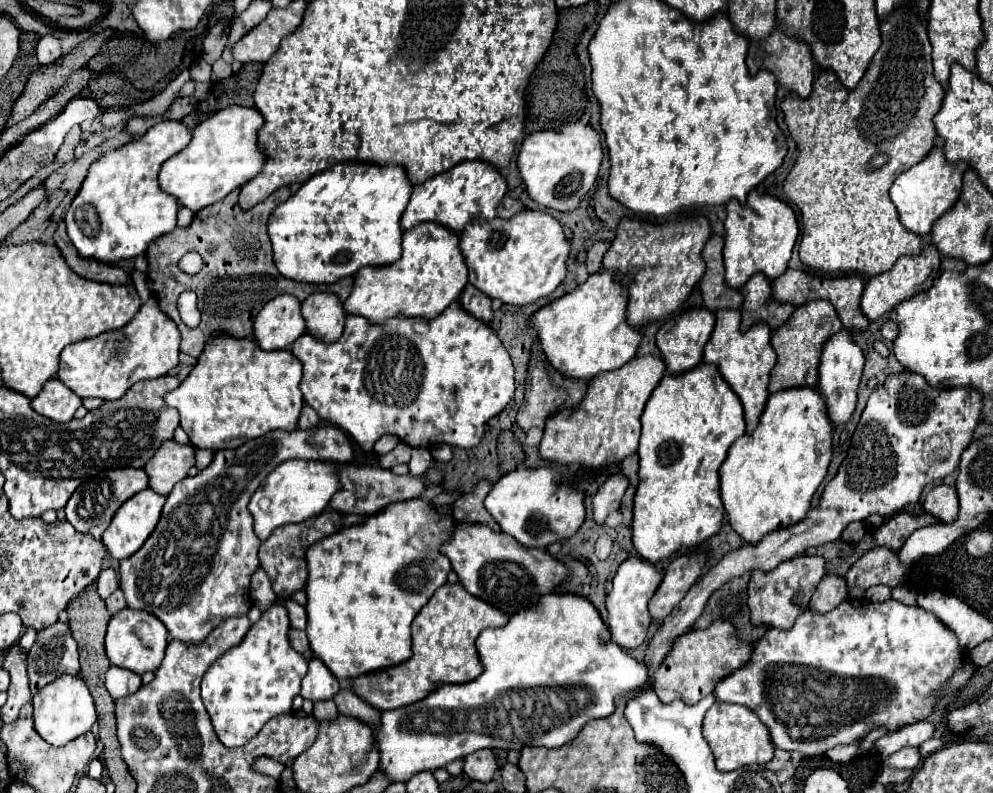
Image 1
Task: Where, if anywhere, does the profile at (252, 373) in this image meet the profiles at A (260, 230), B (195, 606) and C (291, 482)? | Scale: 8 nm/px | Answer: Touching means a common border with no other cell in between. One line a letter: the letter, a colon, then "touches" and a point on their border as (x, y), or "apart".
A: touches (223, 332)
B: touches (257, 437)
C: apart

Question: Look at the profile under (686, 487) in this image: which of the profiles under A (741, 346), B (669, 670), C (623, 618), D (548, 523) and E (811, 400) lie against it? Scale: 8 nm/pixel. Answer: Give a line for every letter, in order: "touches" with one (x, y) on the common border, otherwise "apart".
A: touches (731, 388)
B: apart
C: touches (644, 559)
D: apart
E: touches (719, 477)

